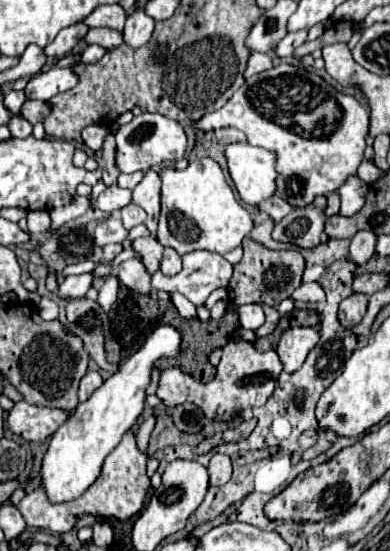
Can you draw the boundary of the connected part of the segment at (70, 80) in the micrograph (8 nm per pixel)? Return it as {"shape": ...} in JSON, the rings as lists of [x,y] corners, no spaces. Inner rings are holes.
{"shape":[[[69,55],[65,59],[59,59],[55,67],[51,67],[45,73],[39,73],[27,83],[25,97],[47,101],[53,95],[71,89],[77,83],[77,75],[71,71],[75,63],[79,63],[79,55]]]}

